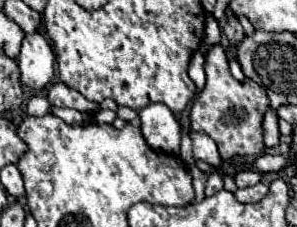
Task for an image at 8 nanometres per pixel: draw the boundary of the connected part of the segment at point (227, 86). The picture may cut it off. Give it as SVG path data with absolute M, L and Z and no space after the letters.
M215 45L207 57L205 57L205 75L207 85L197 95L191 111L189 111L189 127L191 131L203 131L207 133L219 147L219 155L223 161L233 157L259 157L265 151L263 145L263 115L269 107L267 93L259 83L245 79L237 81L231 71L225 57L225 51L221 45Z

